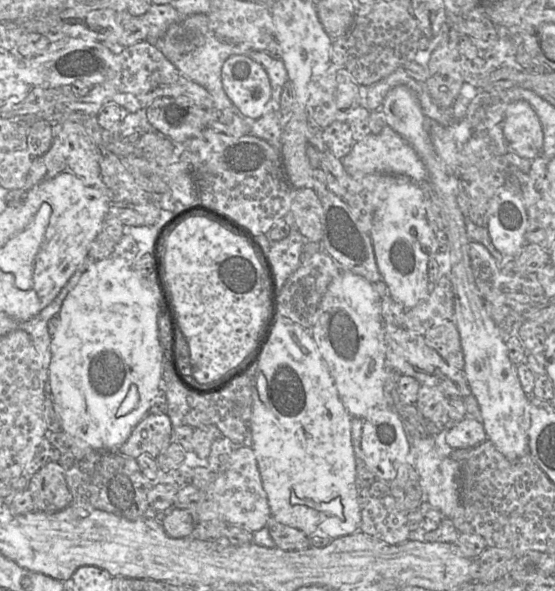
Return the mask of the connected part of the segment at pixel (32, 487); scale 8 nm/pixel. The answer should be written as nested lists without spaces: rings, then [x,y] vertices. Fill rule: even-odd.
[[[48,462],[29,478],[29,490],[35,511],[58,512],[73,502],[64,470],[59,462]]]

